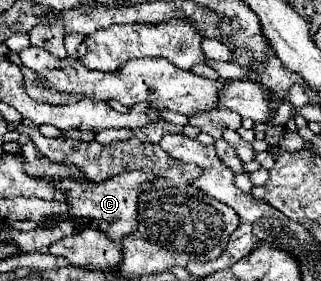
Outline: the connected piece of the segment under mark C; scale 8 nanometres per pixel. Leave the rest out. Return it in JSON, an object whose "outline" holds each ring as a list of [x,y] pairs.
{"outline":[[[121,172],[113,178],[109,178],[107,182],[101,184],[79,184],[75,180],[61,180],[61,188],[69,188],[69,200],[67,204],[71,206],[71,210],[67,212],[69,218],[81,218],[83,222],[97,222],[101,226],[101,230],[107,234],[107,238],[111,238],[113,242],[121,242],[123,236],[129,236],[131,232],[137,230],[137,202],[139,202],[139,194],[143,192],[145,184],[153,184],[157,178],[149,176],[145,172]]]}

